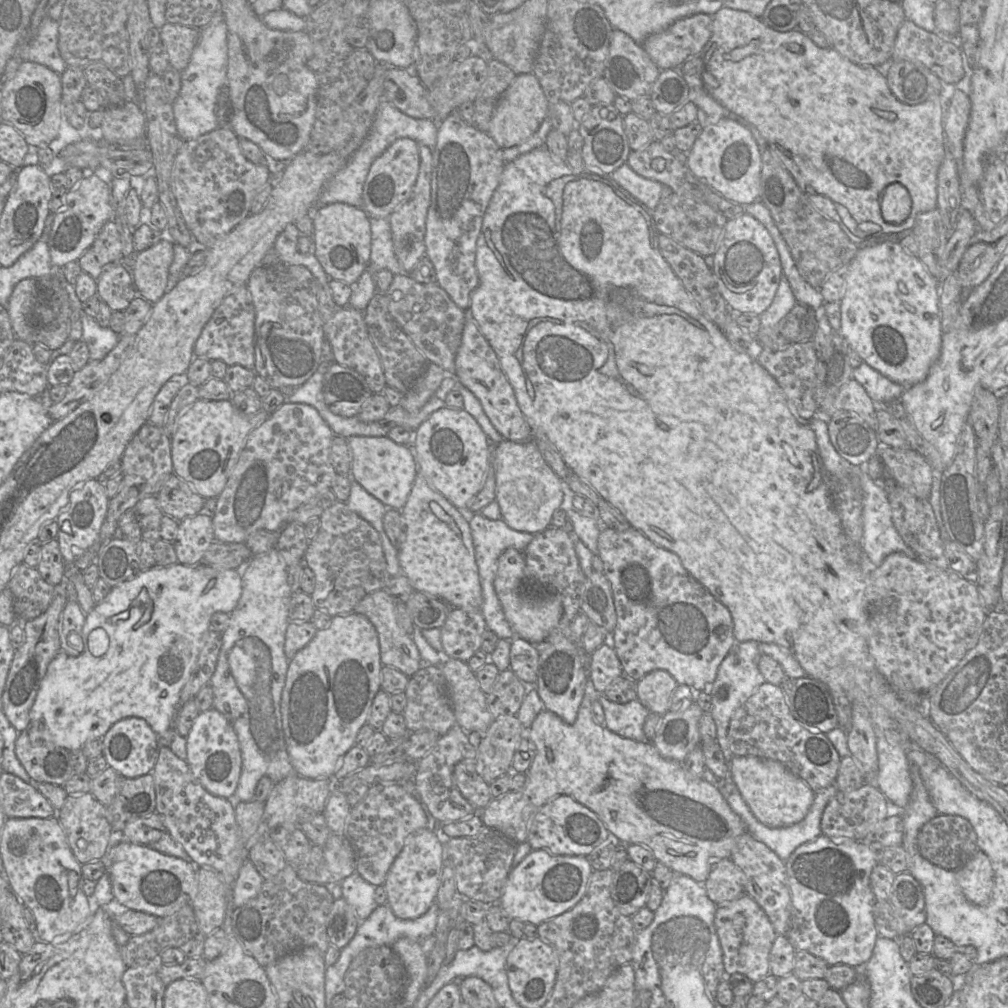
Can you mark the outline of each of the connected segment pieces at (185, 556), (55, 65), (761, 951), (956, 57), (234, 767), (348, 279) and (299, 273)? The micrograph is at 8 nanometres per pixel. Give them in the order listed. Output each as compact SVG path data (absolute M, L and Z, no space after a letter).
M199 513L179 521L177 535L172 543L178 563L186 566L201 563L213 541L212 518L207 514Z
M46 16L31 41L22 47L18 43L14 54L18 54L23 62L39 63L62 75L67 64L58 49L58 27L57 21Z
M747 894L717 906L714 926L723 953L725 972L729 975L743 974L753 984L770 973L769 955L778 935L762 908Z
M908 19L902 22L897 32L891 61L922 65L946 85L956 85L964 77L963 52L958 43L958 35L956 38L949 38L936 32L928 32Z
M215 708L199 712L186 736L186 761L201 785L211 794L233 799L242 770L237 735L227 718Z
M335 202L312 211L314 255L330 279L353 286L367 269L371 253L370 216L362 207Z
M278 262L255 268L246 286L255 310L253 370L271 388L301 386L321 363L325 341L316 278L303 265Z

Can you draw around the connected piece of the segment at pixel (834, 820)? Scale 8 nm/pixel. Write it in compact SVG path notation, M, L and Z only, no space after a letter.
M874 783L852 791L838 791L828 802L821 818L822 835L861 841L888 817L888 800Z

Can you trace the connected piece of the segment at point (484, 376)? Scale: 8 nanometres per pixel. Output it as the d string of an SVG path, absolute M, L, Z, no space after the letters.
M468 314L461 344L455 357L454 376L480 401L490 422L504 439L514 442L532 439L532 429L518 405L514 390L502 370L496 353L481 333L475 320Z

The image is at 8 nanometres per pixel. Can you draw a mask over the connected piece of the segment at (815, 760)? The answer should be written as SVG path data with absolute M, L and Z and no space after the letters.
M764 682L734 713L728 728L734 756L756 756L779 761L817 792L835 784L841 757L828 736L800 724L792 715L781 686Z

